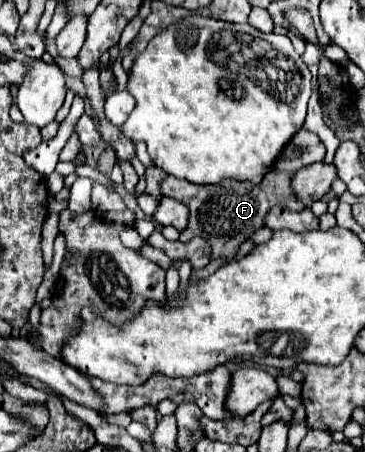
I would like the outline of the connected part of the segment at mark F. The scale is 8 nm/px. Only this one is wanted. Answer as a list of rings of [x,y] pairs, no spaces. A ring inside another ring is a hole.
[[[266,173],[258,185],[240,179],[222,179],[216,185],[194,185],[186,179],[166,175],[162,181],[162,195],[178,199],[190,209],[190,227],[180,233],[180,241],[190,241],[196,235],[206,239],[212,247],[210,261],[214,261],[218,257],[236,257],[240,245],[248,241],[260,227],[264,227],[266,215],[274,205],[290,205],[292,211],[304,209],[290,189],[290,179],[292,173]]]

